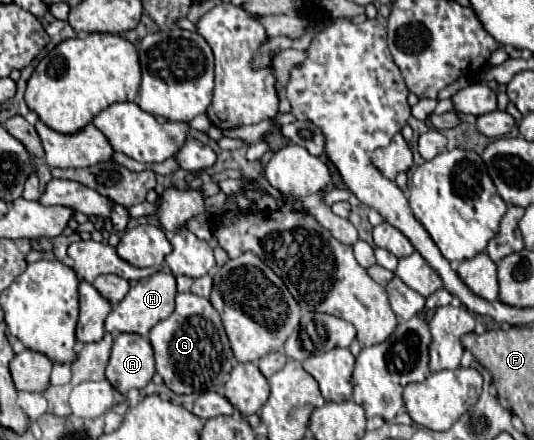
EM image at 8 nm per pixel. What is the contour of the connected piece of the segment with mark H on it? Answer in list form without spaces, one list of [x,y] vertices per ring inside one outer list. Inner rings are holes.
[[[156,272],[148,278],[138,280],[136,286],[130,288],[126,298],[112,308],[112,312],[106,318],[104,328],[108,332],[134,332],[140,336],[148,336],[150,328],[158,324],[160,320],[168,318],[174,312],[174,298],[176,298],[176,280],[172,274]]]

